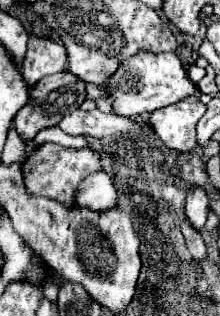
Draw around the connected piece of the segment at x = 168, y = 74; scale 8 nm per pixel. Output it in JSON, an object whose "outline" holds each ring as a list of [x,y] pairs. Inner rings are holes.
{"outline":[[[146,49],[136,57],[128,57],[128,61],[124,61],[124,65],[120,65],[120,69],[116,69],[116,73],[108,79],[108,87],[104,89],[108,89],[112,97],[112,111],[120,117],[152,113],[198,91],[174,53],[152,53]]]}

